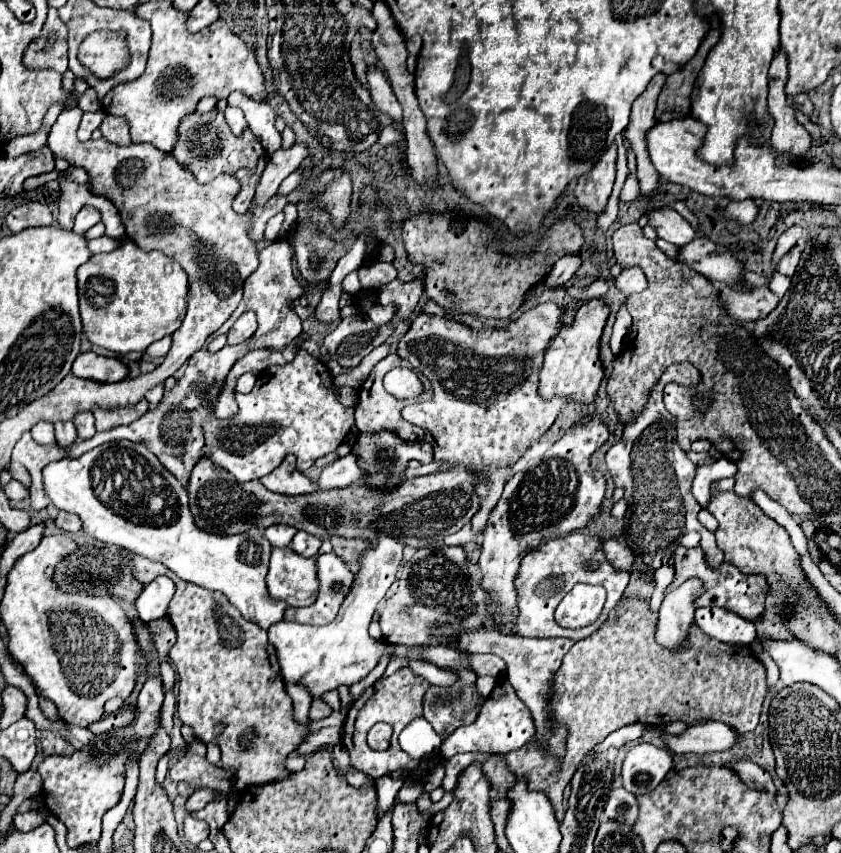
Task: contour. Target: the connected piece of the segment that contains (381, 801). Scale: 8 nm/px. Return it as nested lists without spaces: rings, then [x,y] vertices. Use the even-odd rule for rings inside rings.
[[[389,774],[389,776],[381,776],[375,780],[375,788],[377,788],[377,806],[375,806],[375,812],[377,812],[377,818],[381,818],[381,814],[385,814],[391,804],[393,804],[393,798],[397,796],[399,788],[403,786],[403,778],[393,782],[397,774]]]

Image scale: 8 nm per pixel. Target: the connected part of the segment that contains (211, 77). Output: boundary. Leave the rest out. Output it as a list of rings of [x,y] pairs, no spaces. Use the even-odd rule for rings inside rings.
[[[147,2],[137,8],[137,16],[145,18],[153,30],[147,70],[139,80],[113,88],[101,102],[103,110],[127,120],[133,144],[147,142],[157,150],[171,150],[177,142],[179,120],[195,112],[203,96],[227,98],[233,90],[243,90],[257,100],[269,98],[255,46],[241,40],[225,22],[217,20],[201,32],[189,32],[185,26],[189,12],[177,10],[171,2]]]

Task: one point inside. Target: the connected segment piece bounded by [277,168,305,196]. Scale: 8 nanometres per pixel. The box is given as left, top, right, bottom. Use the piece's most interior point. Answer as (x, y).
(293, 180)

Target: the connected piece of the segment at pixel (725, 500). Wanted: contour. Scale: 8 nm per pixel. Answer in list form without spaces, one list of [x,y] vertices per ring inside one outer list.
[[[713,492],[707,510],[719,522],[715,540],[723,552],[723,562],[737,566],[745,574],[765,574],[771,596],[781,596],[781,592],[789,592],[789,588],[805,590],[805,572],[787,530],[765,516],[755,502],[741,498],[735,492]]]

